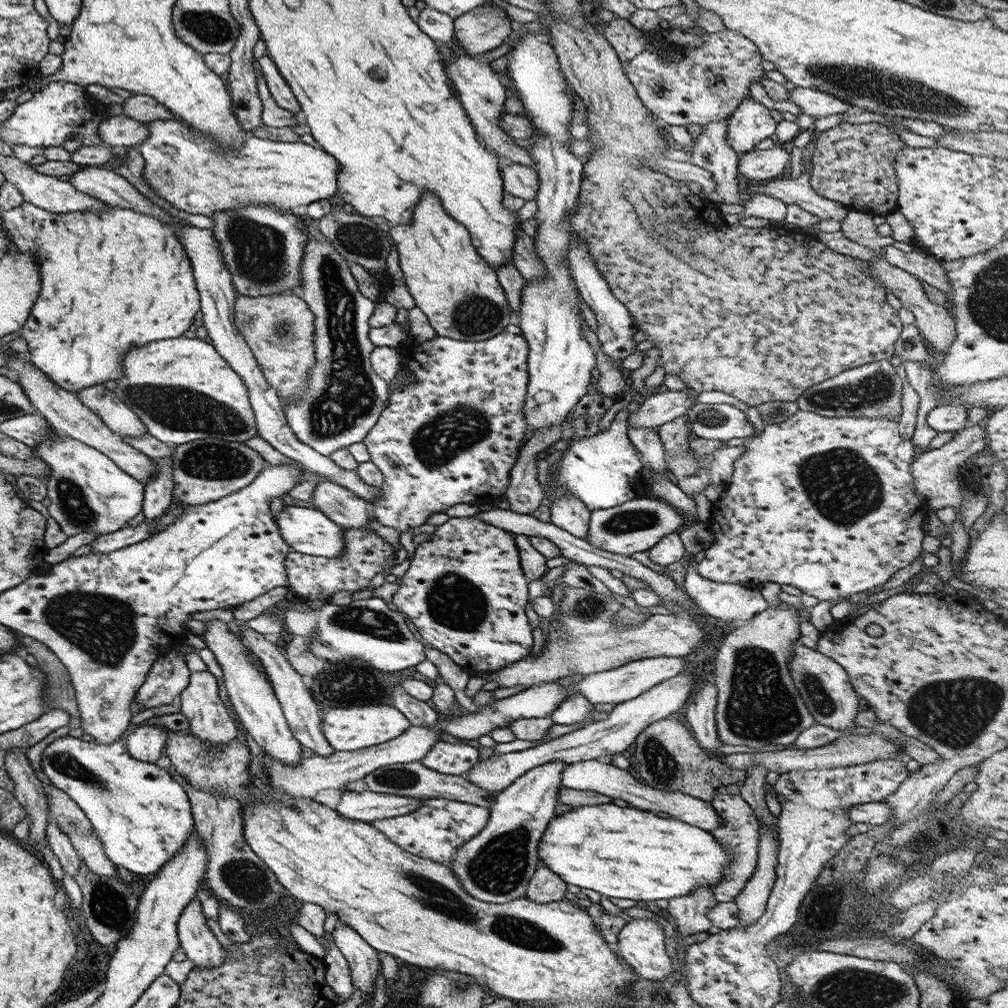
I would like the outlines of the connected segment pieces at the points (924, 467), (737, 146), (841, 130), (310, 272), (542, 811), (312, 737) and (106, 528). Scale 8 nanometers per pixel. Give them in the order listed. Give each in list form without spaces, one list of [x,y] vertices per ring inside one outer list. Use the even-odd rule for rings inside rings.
[[[984,423],[972,427],[965,426],[953,439],[946,441],[941,448],[919,451],[911,465],[911,472],[921,501],[928,503],[930,508],[938,510],[948,506],[956,508],[961,505],[963,495],[960,494],[960,467],[965,465],[970,458],[976,458],[986,451],[987,434]]]
[[[752,94],[746,96],[746,98],[740,102],[740,107],[729,117],[727,122],[728,131],[726,131],[726,144],[732,146],[734,152],[737,154],[754,151],[756,144],[772,136],[777,126],[768,108],[761,102],[756,101]]]
[[[876,122],[841,123],[835,128],[816,133],[816,145],[811,158],[811,187],[822,198],[849,207],[852,215],[864,212],[886,217],[899,210],[899,184],[894,157],[906,146],[892,128]]]
[[[300,209],[295,211],[297,215],[302,218],[302,224],[304,224],[304,228],[308,230],[308,239],[306,239],[305,248],[303,249],[302,261],[300,261],[300,274],[302,274],[302,285],[298,290],[299,297],[308,304],[308,308],[314,314],[314,346],[316,346],[316,363],[312,365],[312,369],[308,371],[308,387],[306,387],[306,394],[302,395],[300,399],[288,399],[286,403],[283,405],[284,414],[286,414],[287,422],[290,424],[290,428],[292,428],[292,432],[294,432],[296,438],[298,440],[302,440],[304,444],[308,444],[308,447],[311,447],[315,452],[323,454],[323,456],[330,457],[332,453],[341,450],[342,448],[347,448],[351,444],[356,442],[364,442],[366,438],[366,434],[370,432],[370,429],[378,422],[380,418],[381,412],[384,408],[387,407],[389,401],[388,394],[388,386],[389,381],[386,381],[374,371],[371,365],[371,354],[376,346],[370,342],[370,338],[368,338],[368,333],[370,332],[371,326],[368,324],[368,319],[372,316],[374,310],[376,310],[376,302],[368,299],[358,287],[358,282],[356,278],[352,275],[350,271],[350,266],[348,266],[348,261],[344,259],[342,255],[340,255],[331,244],[330,239],[318,229],[318,225],[316,225],[316,219],[314,217],[310,217],[306,214],[305,209]]]
[[[554,760],[528,770],[496,795],[490,818],[478,835],[466,841],[448,864],[460,886],[482,902],[508,904],[518,896],[526,897],[532,875],[540,862],[538,843],[548,823],[556,815],[562,769],[566,762]]]
[[[236,618],[232,621],[239,625],[244,638],[248,642],[247,647],[261,660],[263,668],[271,680],[276,698],[279,700],[286,722],[294,734],[294,738],[298,740],[301,746],[311,748],[315,754],[322,756],[322,758],[324,758],[324,756],[332,756],[336,750],[326,740],[326,737],[324,737],[323,731],[321,730],[322,719],[320,719],[320,716],[318,715],[319,705],[316,704],[311,689],[308,689],[302,681],[301,674],[298,674],[298,672],[290,666],[290,662],[286,660],[280,647],[266,640],[263,634],[246,626],[244,621]]]
[[[53,427],[52,432],[50,432],[50,438],[48,438],[46,442],[38,444],[38,447],[34,448],[34,451],[39,454],[39,456],[49,465],[49,468],[51,469],[51,476],[46,483],[47,497],[50,503],[48,502],[46,506],[50,516],[58,523],[58,525],[60,525],[60,529],[62,529],[62,532],[64,532],[66,536],[76,536],[77,534],[82,534],[82,532],[92,533],[96,536],[119,532],[128,526],[128,522],[130,522],[130,520],[138,516],[140,512],[143,512],[142,506],[145,494],[144,484],[140,483],[138,480],[135,480],[132,476],[129,476],[126,474],[126,472],[122,471],[108,456],[102,454],[102,452],[91,448],[79,440],[74,440],[73,438],[70,438],[70,436],[59,434]]]

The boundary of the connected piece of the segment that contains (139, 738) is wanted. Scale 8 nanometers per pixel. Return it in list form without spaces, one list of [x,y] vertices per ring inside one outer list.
[[[142,726],[134,734],[128,736],[125,741],[126,752],[134,760],[142,762],[156,762],[166,749],[168,739],[166,728],[157,726]]]

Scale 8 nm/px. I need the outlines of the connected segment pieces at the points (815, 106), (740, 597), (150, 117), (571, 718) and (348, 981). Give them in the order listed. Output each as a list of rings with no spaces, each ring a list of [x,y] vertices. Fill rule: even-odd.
[[[795,87],[788,100],[796,103],[803,113],[820,119],[833,114],[844,114],[850,110],[850,102],[826,92],[812,88]]]
[[[686,552],[686,554],[684,554],[684,560],[686,561],[684,565],[686,569],[686,574],[684,575],[684,588],[686,589],[686,593],[699,605],[698,607],[704,609],[706,613],[726,621],[734,619],[750,620],[768,608],[766,600],[760,595],[757,588],[748,589],[739,584],[708,580],[697,571],[695,556],[690,556],[690,554]]]
[[[134,94],[126,98],[126,102],[122,106],[124,116],[134,118],[143,123],[156,120],[176,120],[175,115],[166,109],[166,106],[159,104],[154,97],[145,94]]]
[[[570,694],[566,700],[562,700],[562,704],[558,704],[558,708],[551,714],[551,719],[556,724],[582,728],[588,722],[605,720],[608,716],[609,712],[596,711],[590,700],[582,694]]]
[[[325,938],[323,941],[319,942],[322,946],[330,946],[330,950],[325,951],[326,957],[323,964],[326,971],[326,982],[331,986],[332,991],[337,995],[340,1003],[345,1003],[355,992],[354,984],[352,984],[352,979],[349,974],[350,970],[347,961],[334,944],[329,944]]]

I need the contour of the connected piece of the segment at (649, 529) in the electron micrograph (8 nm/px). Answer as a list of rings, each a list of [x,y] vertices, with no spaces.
[[[636,497],[620,506],[592,511],[586,542],[604,551],[630,556],[633,552],[652,548],[660,538],[678,533],[686,524],[683,514],[671,503]]]

